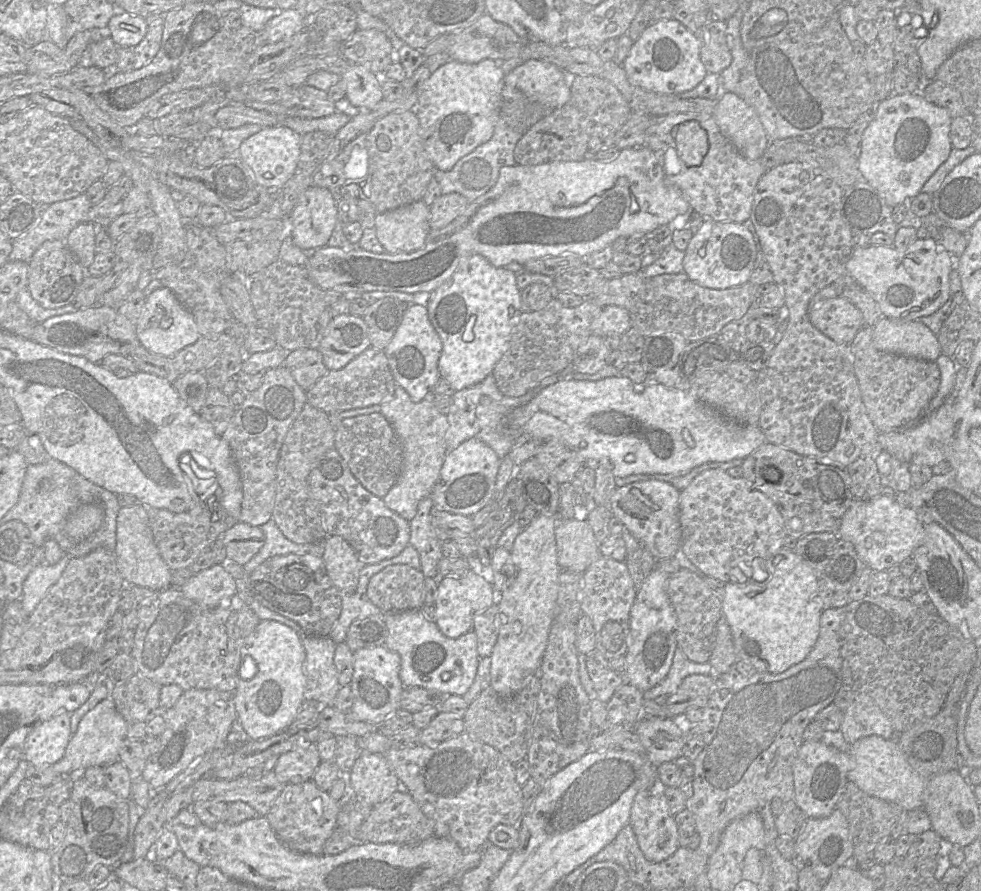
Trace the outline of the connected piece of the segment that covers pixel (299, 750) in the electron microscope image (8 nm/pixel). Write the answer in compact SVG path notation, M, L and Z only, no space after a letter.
M300 743L280 755L273 770L285 784L297 784L311 780L320 762L315 743Z

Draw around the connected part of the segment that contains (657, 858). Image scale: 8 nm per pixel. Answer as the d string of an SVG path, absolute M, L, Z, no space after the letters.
M657 782L649 789L639 791L634 797L629 825L635 834L639 848L648 861L661 862L669 858L679 847L674 815L670 814L667 801Z

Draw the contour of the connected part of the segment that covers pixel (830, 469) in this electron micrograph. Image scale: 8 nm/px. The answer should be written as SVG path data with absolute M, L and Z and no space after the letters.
M767 441L746 457L741 467L743 478L777 505L784 519L788 536L800 539L810 533L830 532L838 534L843 516L854 500L852 480L846 468L840 468L814 457L797 454Z

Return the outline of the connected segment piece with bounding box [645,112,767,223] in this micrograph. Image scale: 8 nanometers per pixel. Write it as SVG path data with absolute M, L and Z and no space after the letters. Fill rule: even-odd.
M685 112L653 116L646 131L645 145L662 151L664 177L668 184L683 192L691 211L715 221L744 223L750 219L756 186L767 169L761 158L750 160L741 155L733 143L723 135L713 115ZM686 121L697 121L708 135L708 152L697 166L686 165L676 150L678 127Z

